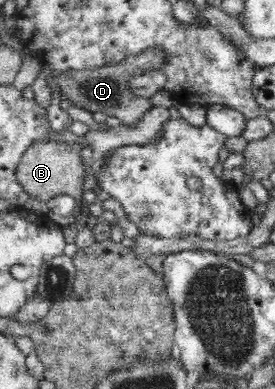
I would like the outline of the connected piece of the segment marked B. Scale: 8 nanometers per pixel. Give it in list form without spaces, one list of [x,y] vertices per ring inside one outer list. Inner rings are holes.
[[[38,141],[24,153],[18,165],[17,178],[25,192],[45,203],[57,195],[69,195],[81,199],[85,183],[85,161],[81,143],[57,143],[55,141]]]

